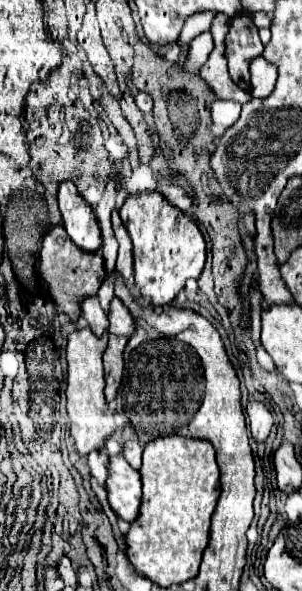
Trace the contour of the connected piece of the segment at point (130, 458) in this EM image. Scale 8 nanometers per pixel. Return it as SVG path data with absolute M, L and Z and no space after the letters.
M134 437L134 439L128 439L128 441L124 441L124 457L126 457L126 461L134 467L134 469L138 469L140 467L140 459L142 459L142 447L140 447L140 443L138 443L138 439Z

